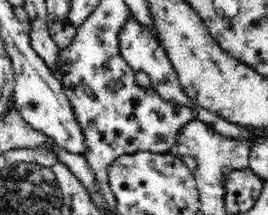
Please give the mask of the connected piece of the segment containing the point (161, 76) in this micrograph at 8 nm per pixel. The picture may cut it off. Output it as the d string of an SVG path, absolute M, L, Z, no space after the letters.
M130 18L130 20L122 26L122 30L120 30L120 34L118 34L118 48L120 48L122 58L124 58L136 72L146 72L146 74L150 76L152 88L154 88L154 92L156 92L162 100L174 102L174 104L180 106L180 108L190 108L194 114L198 112L198 108L200 108L198 102L194 102L194 100L182 90L182 84L178 82L178 74L176 74L174 64L170 62L166 50L160 46L158 38L154 38L154 34L152 34L144 24L140 24L136 18Z

